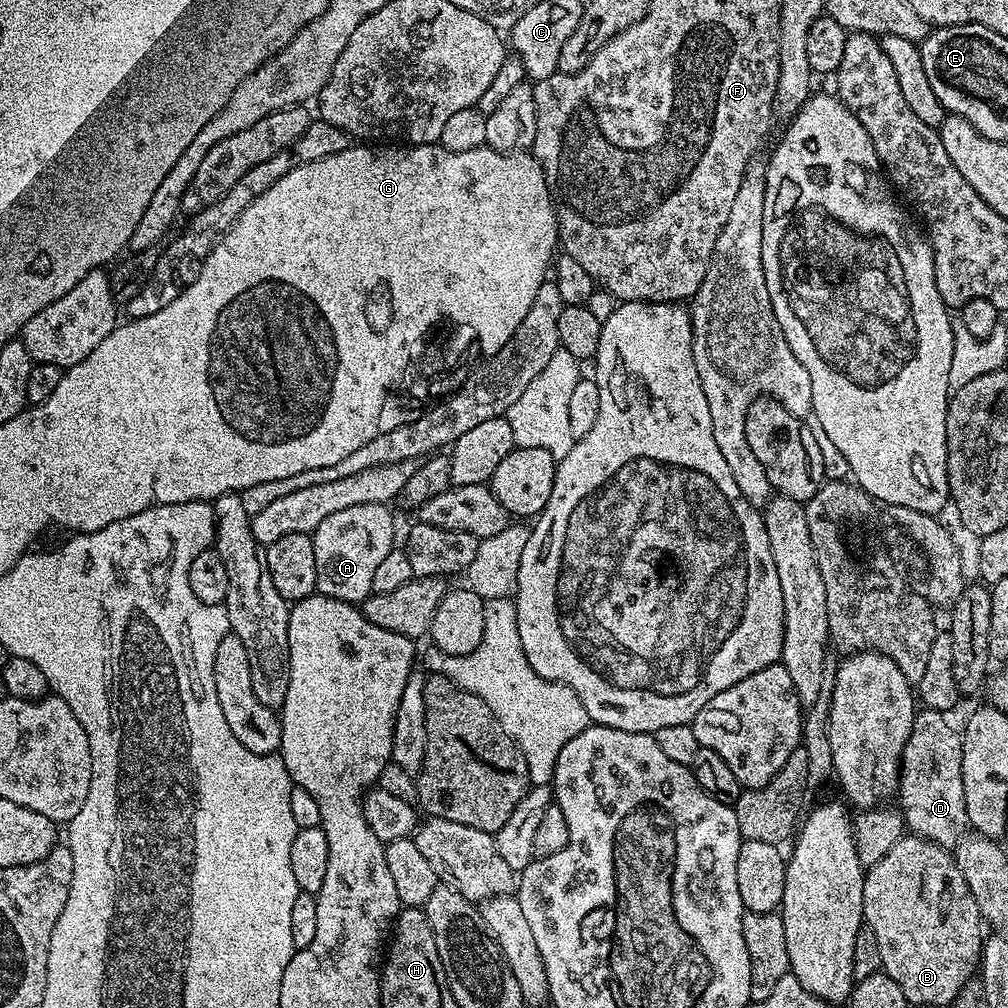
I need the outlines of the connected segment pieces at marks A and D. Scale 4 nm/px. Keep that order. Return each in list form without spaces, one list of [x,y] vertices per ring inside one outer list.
[[[355,504],[318,522],[311,537],[314,542],[314,566],[318,566],[316,590],[319,595],[355,605],[372,595],[377,567],[397,543],[392,510],[386,504]]]
[[[917,711],[900,766],[898,804],[904,813],[905,825],[915,835],[925,836],[952,850],[964,839],[970,825],[966,814],[966,790],[962,790],[964,741],[947,718],[943,711]]]

